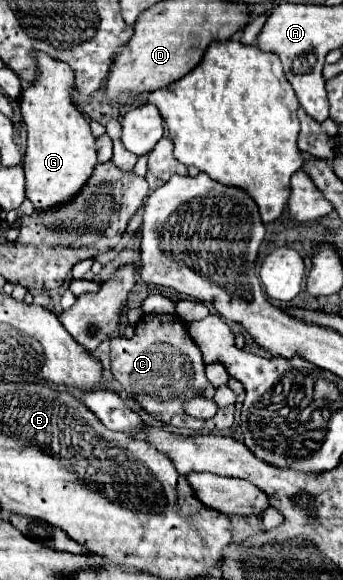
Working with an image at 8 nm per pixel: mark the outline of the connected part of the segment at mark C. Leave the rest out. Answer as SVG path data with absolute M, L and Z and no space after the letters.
M144 314L136 324L132 338L112 338L110 344L110 370L114 378L122 384L130 398L134 398L154 420L164 422L176 428L190 428L194 432L202 430L226 430L232 426L234 408L222 408L210 420L198 420L186 416L182 402L190 396L196 396L198 390L204 390L204 396L214 396L214 388L204 374L202 352L190 338L188 326L182 320L162 322L156 314Z

